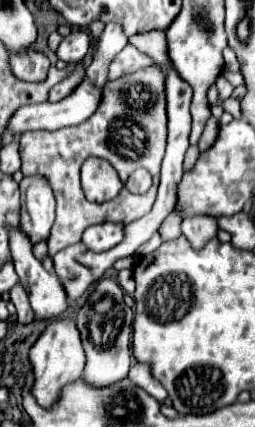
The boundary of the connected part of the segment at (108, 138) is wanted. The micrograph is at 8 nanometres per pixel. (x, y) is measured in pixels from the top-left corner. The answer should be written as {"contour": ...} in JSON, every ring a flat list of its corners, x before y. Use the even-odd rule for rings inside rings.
{"contour":[[148,66,136,74,124,76,114,82,106,82,104,98,96,114,92,114,88,122,60,130,26,132,20,138,20,158,22,158,20,170,24,176,48,178,52,192,56,196,56,222,52,226,52,234,48,240,50,256,54,256,58,250,64,250,80,242,82,232,92,224,100,222,130,224,132,220,138,220,144,214,148,214,156,200,164,146,166,146,164,72,158,70,156,66],[132,86,134,86,134,104,128,100],[90,156,106,158,116,168,122,182,126,182,126,176,134,172,134,166,142,166,152,174,154,184,142,196,130,194,128,190,122,188,122,192,114,200,108,200,104,204,88,202,80,188,80,166]]}

